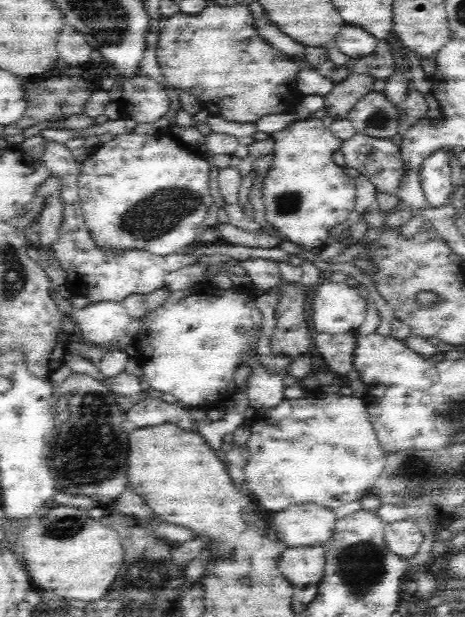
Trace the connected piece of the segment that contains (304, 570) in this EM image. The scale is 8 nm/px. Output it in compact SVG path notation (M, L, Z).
M320 545L285 548L278 561L279 571L294 587L316 585L325 573L325 549Z

